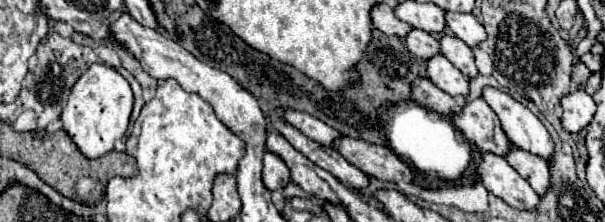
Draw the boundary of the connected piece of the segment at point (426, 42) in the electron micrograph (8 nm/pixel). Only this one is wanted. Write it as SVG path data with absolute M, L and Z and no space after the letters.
M412 29L404 37L404 45L412 55L420 59L430 59L438 53L438 39L432 33L426 33L422 29Z

